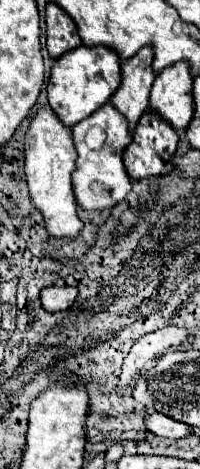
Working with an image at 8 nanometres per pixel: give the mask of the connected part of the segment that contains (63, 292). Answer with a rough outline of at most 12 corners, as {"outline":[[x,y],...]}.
{"outline":[[45,287],[41,305],[51,313],[65,311],[77,297],[77,287]]}

